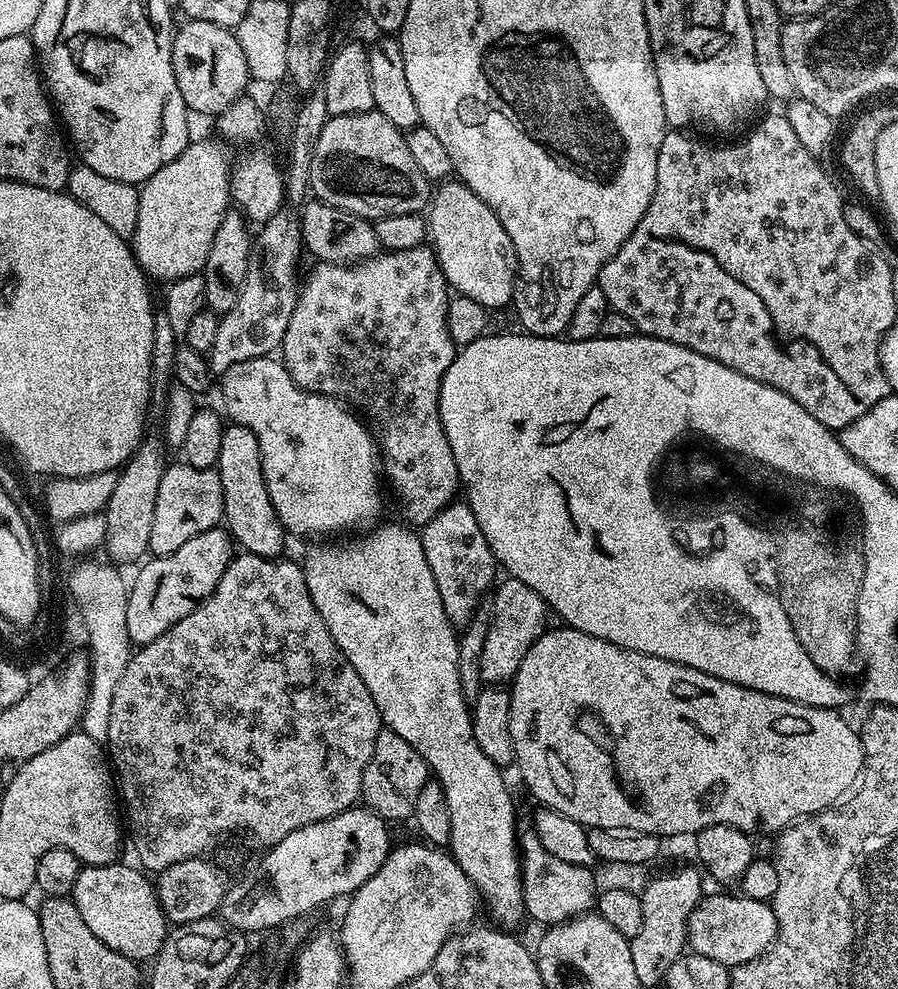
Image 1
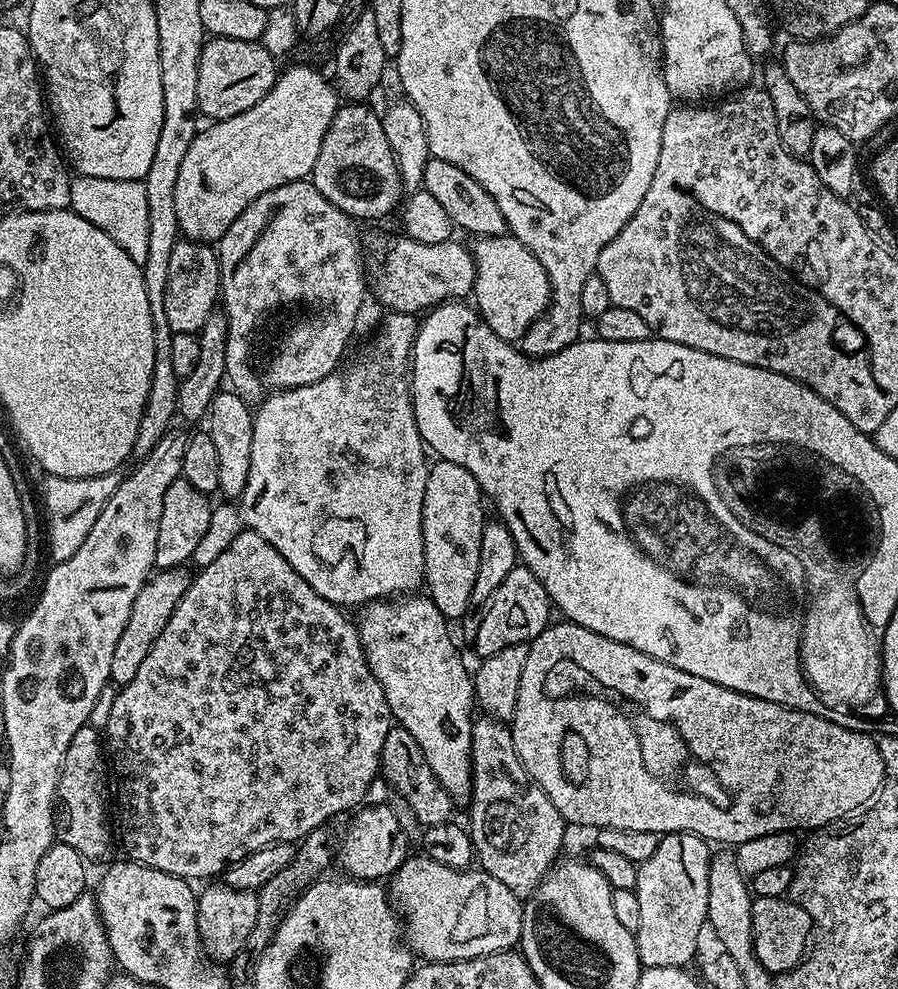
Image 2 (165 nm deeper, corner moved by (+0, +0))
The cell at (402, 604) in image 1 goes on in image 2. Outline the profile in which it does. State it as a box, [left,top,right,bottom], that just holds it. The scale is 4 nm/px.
[358,594,473,805]

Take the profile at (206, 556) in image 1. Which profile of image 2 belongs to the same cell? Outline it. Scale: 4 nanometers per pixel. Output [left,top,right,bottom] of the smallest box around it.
[110,567,192,686]

